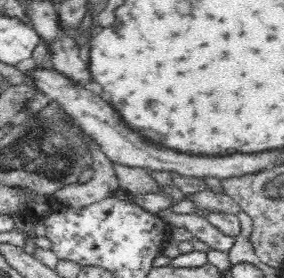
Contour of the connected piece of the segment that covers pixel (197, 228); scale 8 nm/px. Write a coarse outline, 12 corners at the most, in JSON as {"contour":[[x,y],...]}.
{"contour":[[157,213],[172,228],[186,227],[211,248],[229,251],[235,237],[224,235],[205,217]]}

